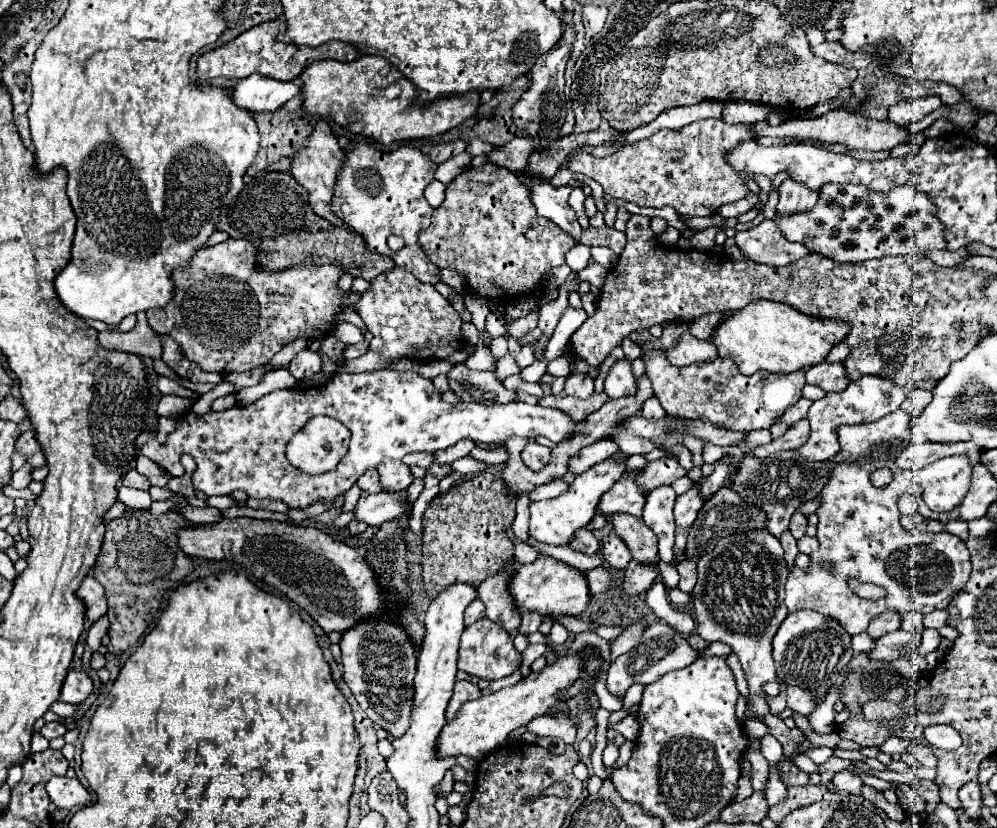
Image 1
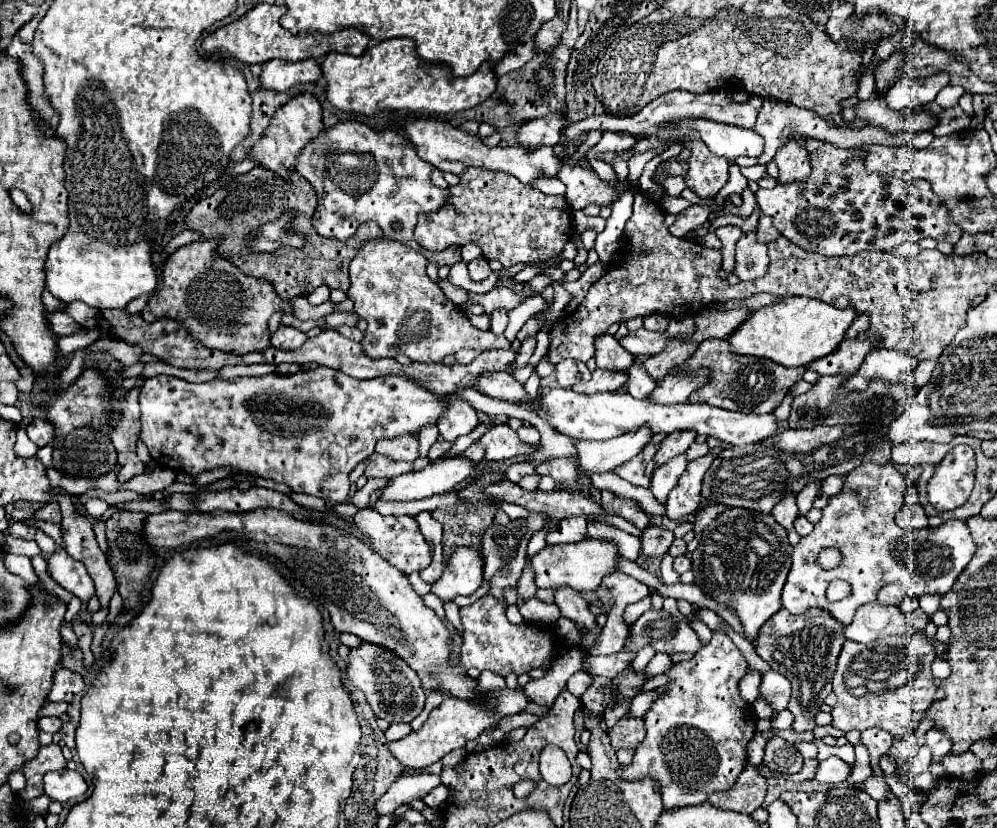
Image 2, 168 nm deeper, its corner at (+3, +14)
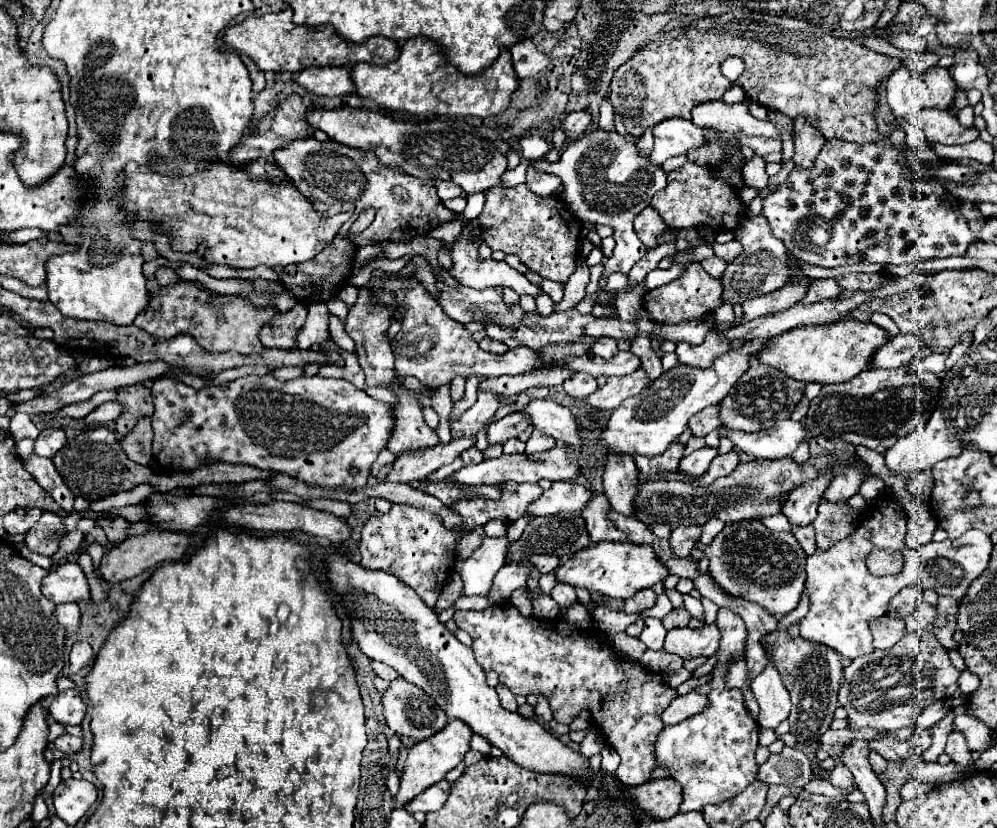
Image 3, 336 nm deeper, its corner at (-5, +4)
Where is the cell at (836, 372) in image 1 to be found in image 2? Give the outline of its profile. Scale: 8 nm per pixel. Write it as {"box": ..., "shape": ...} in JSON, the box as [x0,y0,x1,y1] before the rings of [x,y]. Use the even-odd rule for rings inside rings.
{"box":[809,340,879,374],"shape":[[[843,340],[835,354],[813,362],[809,368],[819,374],[843,374],[843,372],[857,372],[863,364],[865,356],[879,344],[879,340]]]}

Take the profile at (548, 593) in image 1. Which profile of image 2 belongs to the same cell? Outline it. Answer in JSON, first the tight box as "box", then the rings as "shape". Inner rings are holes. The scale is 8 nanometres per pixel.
{"box":[531,538,621,592],"shape":[[[583,538],[581,542],[575,544],[545,546],[539,554],[535,554],[535,558],[531,558],[531,566],[535,570],[535,584],[539,588],[571,586],[577,592],[589,592],[589,590],[597,590],[603,584],[603,578],[617,570],[619,558],[621,554],[615,542]]]}

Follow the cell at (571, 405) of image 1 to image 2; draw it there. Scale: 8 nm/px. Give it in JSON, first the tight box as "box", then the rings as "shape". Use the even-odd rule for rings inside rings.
{"box":[571,368,627,394],"shape":[[[597,368],[589,382],[575,384],[571,390],[577,394],[599,394],[599,392],[617,392],[627,382],[627,370],[603,370]]]}

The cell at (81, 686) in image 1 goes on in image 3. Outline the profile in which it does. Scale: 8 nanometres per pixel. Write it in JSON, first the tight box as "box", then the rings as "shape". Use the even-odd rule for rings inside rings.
{"box":[49,688,85,724],"shape":[[[79,688],[63,690],[49,700],[49,714],[61,724],[81,724],[85,716],[85,702]]]}

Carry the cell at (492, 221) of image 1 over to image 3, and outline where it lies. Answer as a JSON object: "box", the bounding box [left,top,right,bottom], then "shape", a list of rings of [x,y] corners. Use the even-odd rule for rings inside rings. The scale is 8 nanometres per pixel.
{"box":[477,184,581,282],"shape":[[[499,184],[483,194],[485,208],[477,216],[477,224],[483,228],[481,238],[491,250],[517,254],[529,270],[535,270],[543,278],[551,278],[555,282],[565,282],[575,272],[581,222],[571,216],[559,196],[535,196],[525,184],[515,188],[505,188]]]}

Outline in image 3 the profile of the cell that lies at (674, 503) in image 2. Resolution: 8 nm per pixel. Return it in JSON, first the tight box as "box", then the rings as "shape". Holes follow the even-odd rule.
{"box":[699,450,739,486],"shape":[[[731,450],[729,454],[719,454],[719,456],[715,456],[713,462],[711,462],[711,466],[707,468],[707,472],[701,476],[699,486],[709,486],[709,484],[713,484],[719,476],[727,476],[737,464],[739,464],[739,456],[737,456],[737,452],[733,452],[733,450]]]}

